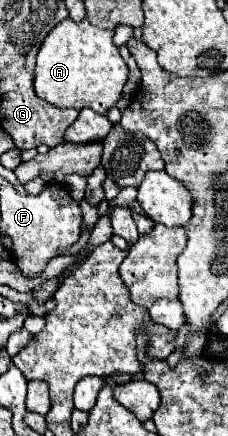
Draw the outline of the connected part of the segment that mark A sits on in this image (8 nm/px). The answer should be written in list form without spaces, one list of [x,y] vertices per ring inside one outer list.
[[[61,20],[43,40],[37,52],[35,64],[35,92],[39,98],[55,104],[57,108],[91,108],[105,114],[113,108],[121,96],[121,90],[129,78],[127,64],[123,62],[119,48],[113,44],[113,30],[91,26],[87,20],[73,22]]]

